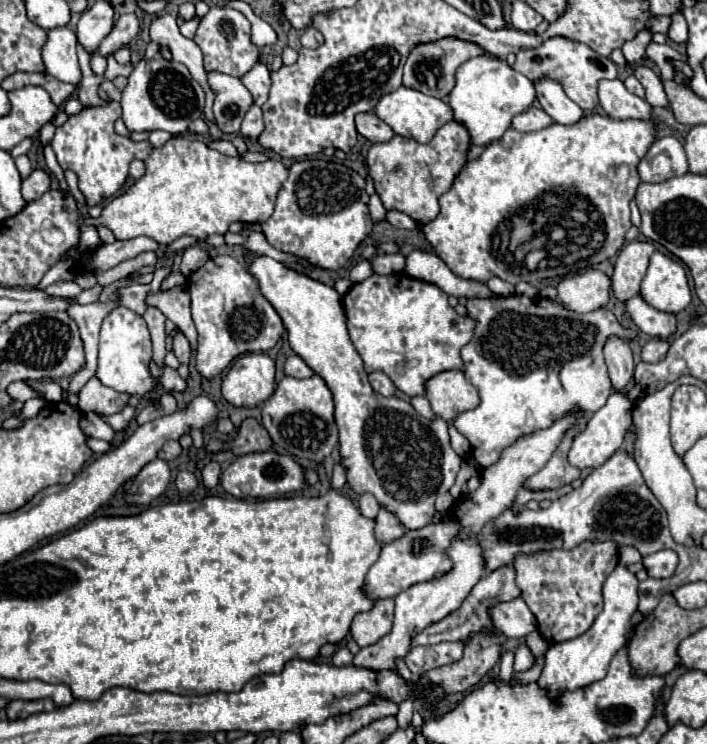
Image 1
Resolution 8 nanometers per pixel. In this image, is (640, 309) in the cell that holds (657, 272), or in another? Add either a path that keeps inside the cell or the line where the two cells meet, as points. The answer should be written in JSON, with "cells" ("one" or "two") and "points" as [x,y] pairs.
{"cells":"two","points":[[640,293],[640,296],[650,306],[662,312],[669,312],[675,315]]}

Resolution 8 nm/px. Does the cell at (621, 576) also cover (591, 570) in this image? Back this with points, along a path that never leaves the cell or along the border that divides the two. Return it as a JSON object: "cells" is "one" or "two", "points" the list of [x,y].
{"cells":"two","points":[[558,643],[577,638],[592,627],[594,620],[603,610],[602,586],[606,578],[619,563]]}

